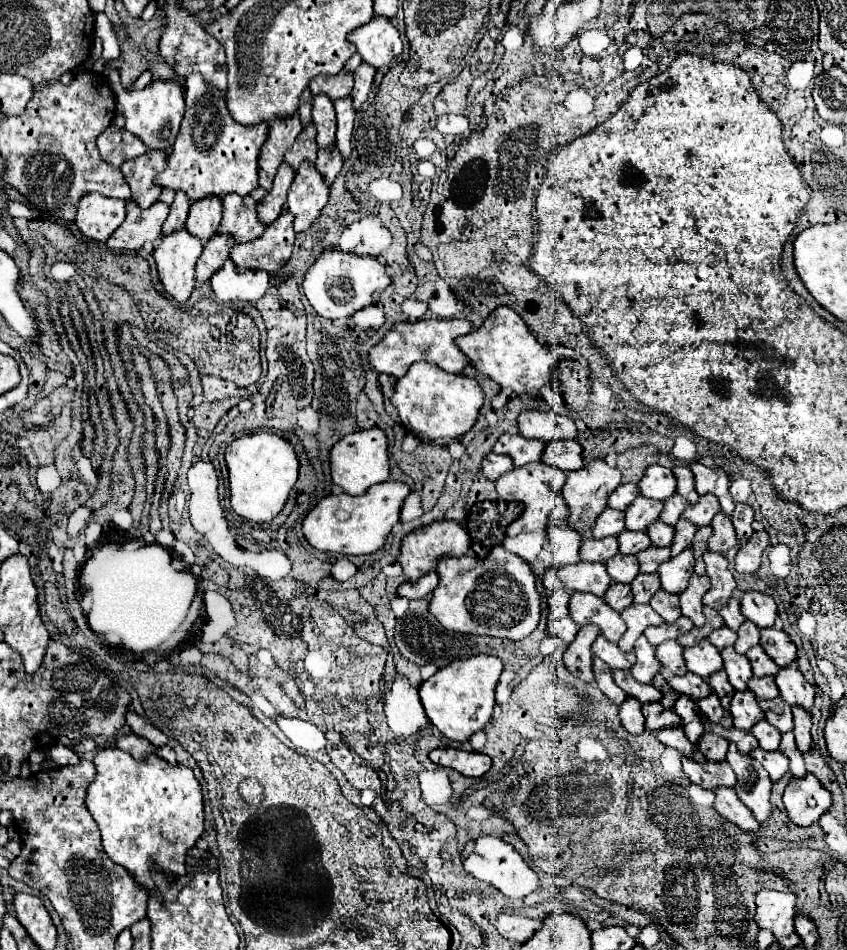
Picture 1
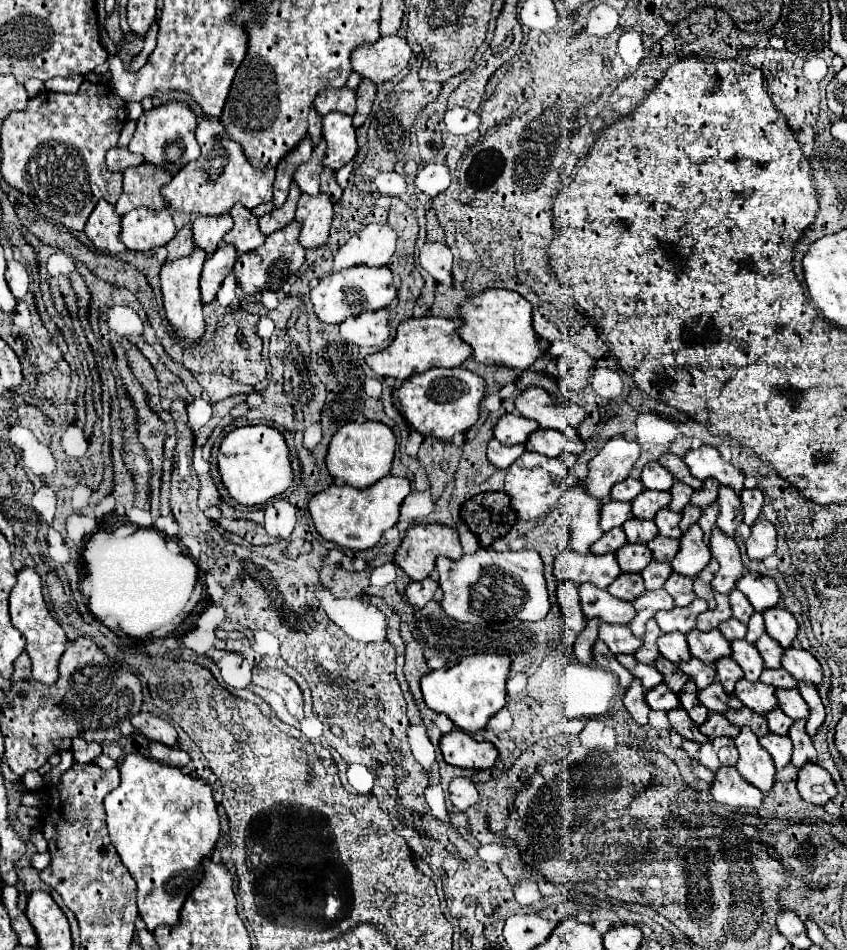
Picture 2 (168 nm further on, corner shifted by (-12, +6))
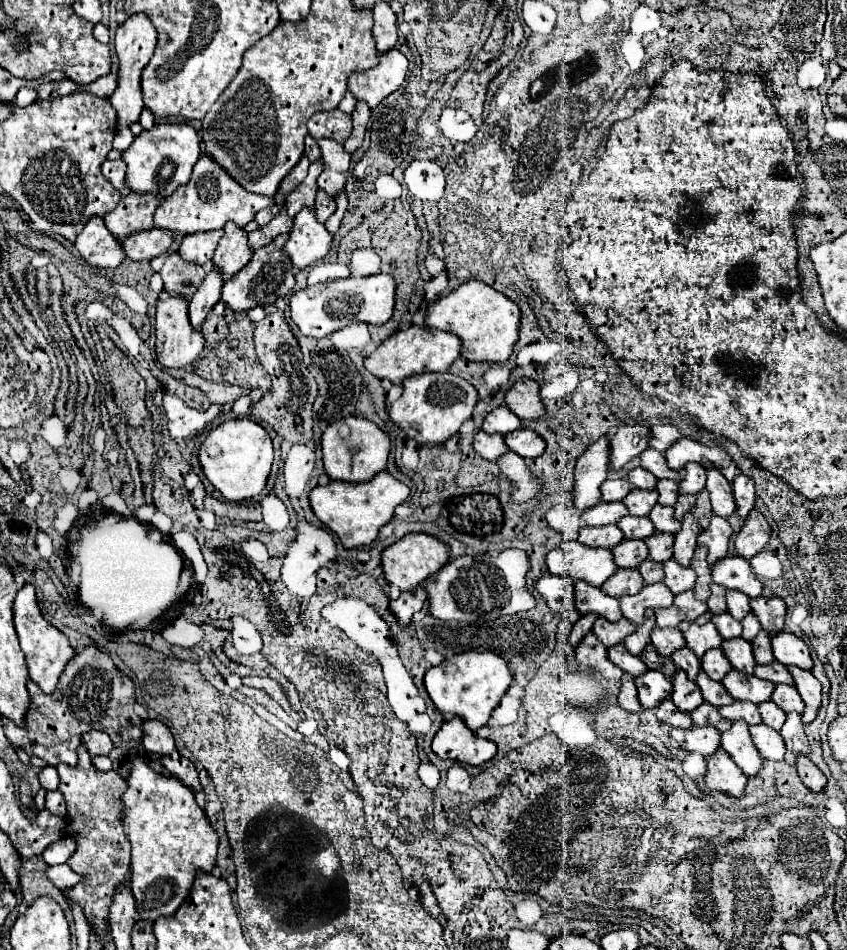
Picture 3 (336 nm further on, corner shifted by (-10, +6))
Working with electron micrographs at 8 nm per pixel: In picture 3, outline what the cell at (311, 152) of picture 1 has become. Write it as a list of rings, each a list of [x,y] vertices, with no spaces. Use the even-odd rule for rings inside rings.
[[[321,160],[313,162],[311,168],[309,168],[307,178],[287,196],[285,206],[287,206],[287,212],[289,212],[291,218],[293,218],[303,206],[313,206],[315,194],[317,194],[317,176],[321,174],[321,170],[323,170],[323,162],[321,162]]]

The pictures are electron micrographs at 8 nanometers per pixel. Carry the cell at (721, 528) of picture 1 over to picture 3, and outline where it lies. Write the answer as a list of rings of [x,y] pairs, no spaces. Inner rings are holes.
[[[715,468],[707,470],[707,490],[709,490],[713,514],[721,518],[729,518],[731,514],[735,514],[735,500],[733,500],[731,484]]]

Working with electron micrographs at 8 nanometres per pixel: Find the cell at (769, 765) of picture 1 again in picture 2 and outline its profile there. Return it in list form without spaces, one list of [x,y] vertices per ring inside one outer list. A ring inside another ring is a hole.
[[[767,732],[765,736],[759,738],[759,742],[761,742],[761,746],[771,754],[771,758],[773,758],[777,770],[783,770],[783,768],[791,762],[793,744],[789,742],[789,736],[779,736],[779,734]]]

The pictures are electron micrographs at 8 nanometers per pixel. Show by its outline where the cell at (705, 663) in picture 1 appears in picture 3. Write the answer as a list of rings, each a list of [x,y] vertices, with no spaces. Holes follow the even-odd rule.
[[[681,622],[679,630],[683,632],[685,640],[687,640],[687,648],[691,648],[699,658],[703,658],[703,654],[711,648],[719,648],[723,644],[721,634],[715,630],[713,622],[707,622],[705,626],[699,626],[695,622]]]

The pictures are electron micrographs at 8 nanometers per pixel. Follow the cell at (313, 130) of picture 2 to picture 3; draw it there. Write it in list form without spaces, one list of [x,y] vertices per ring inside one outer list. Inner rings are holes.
[[[311,136],[305,138],[305,156],[307,156],[311,162],[315,162],[315,160],[321,158],[321,150],[319,150],[317,142],[315,142]]]

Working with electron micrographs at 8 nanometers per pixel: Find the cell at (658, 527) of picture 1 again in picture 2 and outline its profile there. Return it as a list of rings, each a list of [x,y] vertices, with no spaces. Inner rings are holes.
[[[663,508],[655,514],[655,524],[659,528],[659,534],[661,536],[669,536],[669,538],[681,538],[681,530],[679,530],[679,520],[681,520],[681,514],[679,512],[673,512],[669,508]]]

